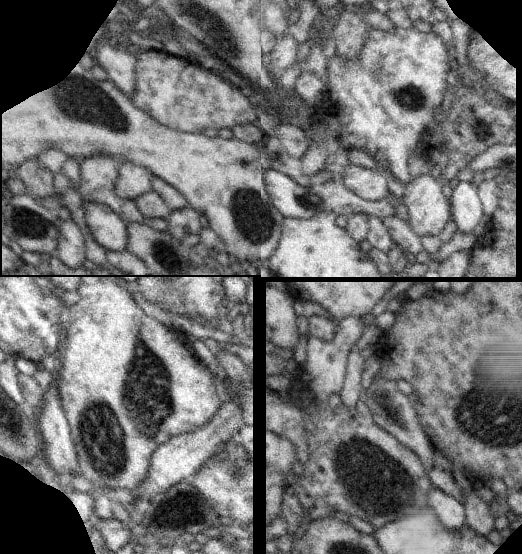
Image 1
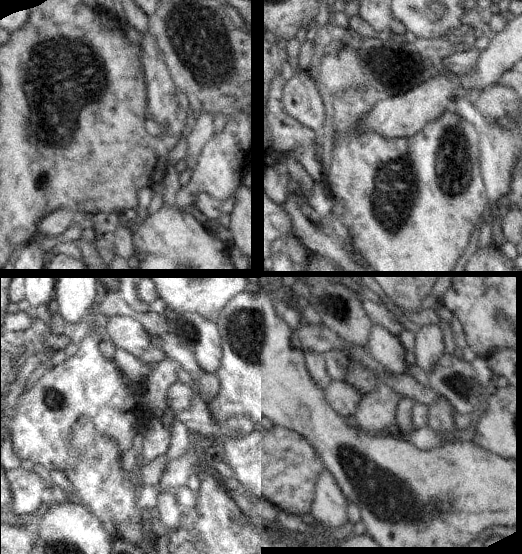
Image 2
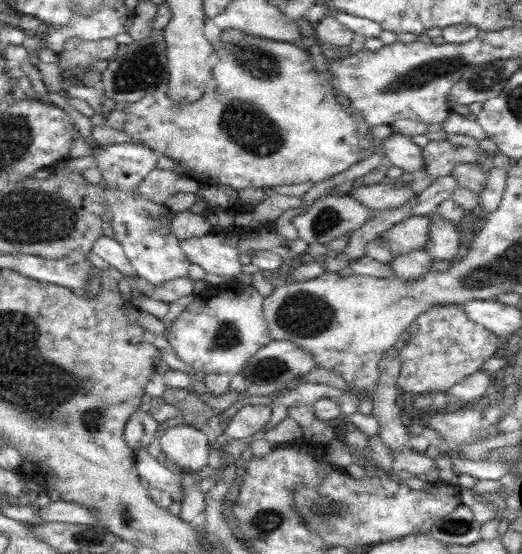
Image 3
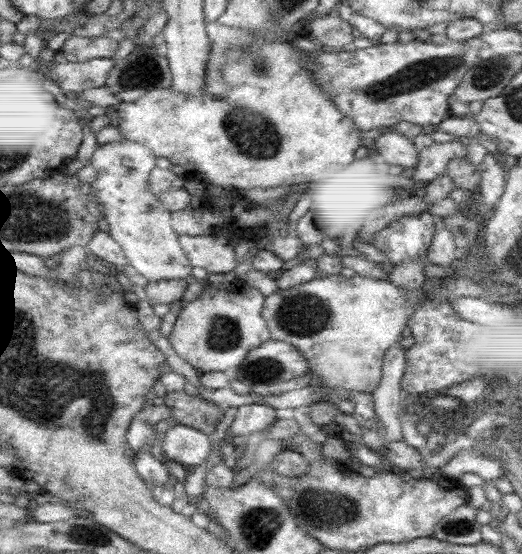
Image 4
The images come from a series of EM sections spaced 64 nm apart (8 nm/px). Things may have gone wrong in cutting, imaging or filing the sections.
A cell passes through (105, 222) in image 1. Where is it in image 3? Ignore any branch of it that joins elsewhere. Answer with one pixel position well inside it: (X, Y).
(379, 198)

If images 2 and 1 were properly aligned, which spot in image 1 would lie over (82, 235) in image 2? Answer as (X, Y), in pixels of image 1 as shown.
(426, 259)

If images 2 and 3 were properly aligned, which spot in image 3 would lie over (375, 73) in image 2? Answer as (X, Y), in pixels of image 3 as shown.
(137, 87)

